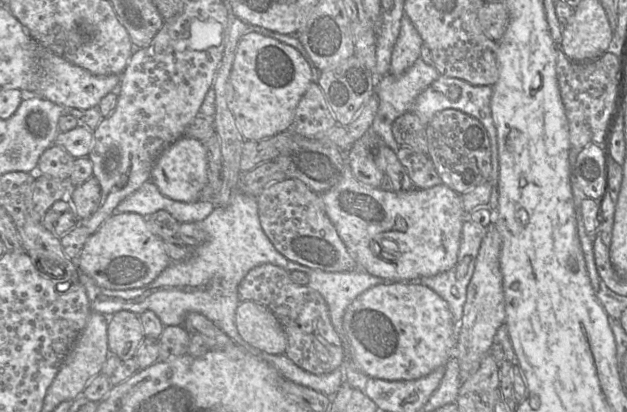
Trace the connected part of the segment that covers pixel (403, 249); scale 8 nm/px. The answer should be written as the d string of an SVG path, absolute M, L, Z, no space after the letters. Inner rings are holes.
M347 162L338 183L321 195L327 215L335 226L338 235L356 261L359 269L390 282L418 282L423 277L432 277L454 267L458 259L461 231L467 213L463 209L461 195L444 184L428 189L414 187L407 192L370 187L356 180ZM382 239L397 243L395 261L385 261L374 254L371 243L381 244Z

